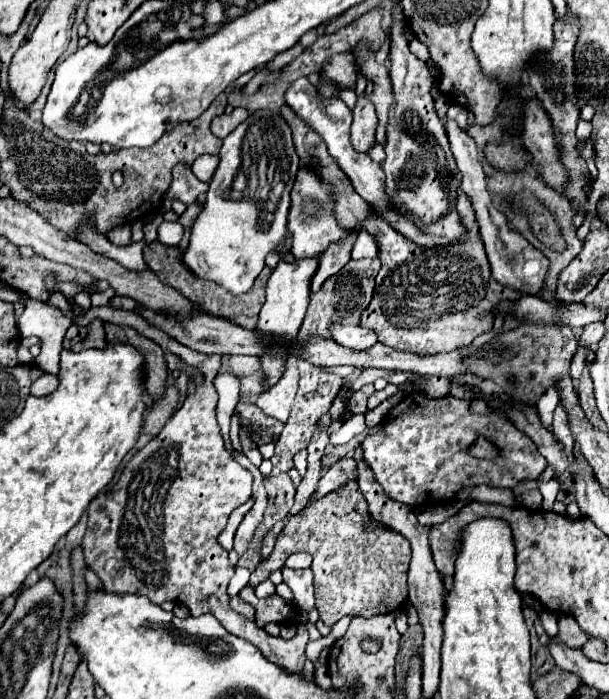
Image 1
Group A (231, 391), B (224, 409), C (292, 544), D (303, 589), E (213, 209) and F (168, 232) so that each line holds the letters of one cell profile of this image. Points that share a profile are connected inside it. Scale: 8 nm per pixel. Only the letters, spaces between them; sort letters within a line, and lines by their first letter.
A B
C
D
E
F

